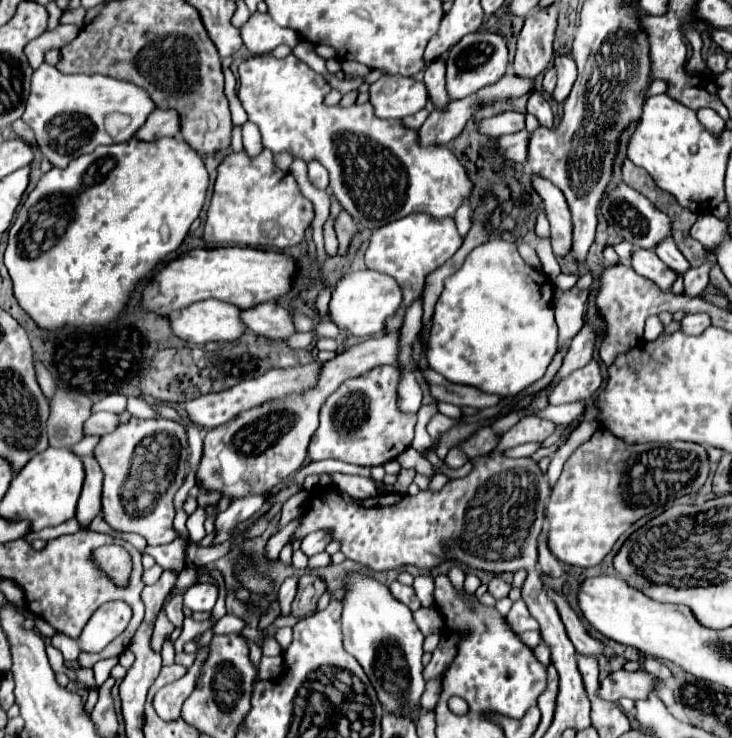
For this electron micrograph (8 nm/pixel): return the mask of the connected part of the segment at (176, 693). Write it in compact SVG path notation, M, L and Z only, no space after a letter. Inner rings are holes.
M210 645L198 649L198 655L196 655L196 661L194 665L188 669L188 673L184 677L180 677L178 681L174 683L168 683L166 687L162 687L156 695L154 695L154 709L156 713L166 719L166 721L174 721L180 717L180 709L182 709L182 703L190 697L190 693L194 691L194 687L198 685L198 679L200 679L200 671L206 663L206 659L210 657Z

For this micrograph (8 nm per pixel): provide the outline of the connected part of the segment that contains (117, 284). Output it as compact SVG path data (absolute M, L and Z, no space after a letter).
M132 137L118 145L96 147L92 155L70 161L70 165L66 169L56 169L56 167L50 169L48 173L42 175L42 179L38 181L34 191L30 191L26 201L20 205L16 219L8 233L4 265L8 267L8 273L14 283L14 297L18 299L20 307L34 319L34 323L38 323L38 327L44 331L58 331L62 327L82 327L82 325L84 327L86 325L106 327L112 321L118 321L122 317L124 307L128 307L136 287L142 281L148 283L156 275L156 271L162 267L162 263L166 263L166 259L182 245L184 237L188 235L190 225L198 219L198 213L204 205L206 189L208 189L208 171L204 167L204 161L186 141L182 141L178 137L162 137L158 141L140 141L140 139Z

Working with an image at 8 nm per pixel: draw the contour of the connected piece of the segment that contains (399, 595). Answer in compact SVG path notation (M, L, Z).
M396 579L396 581L390 583L390 591L392 591L392 595L394 595L398 601L402 601L404 605L408 605L410 611L416 611L416 609L420 607L420 601L418 601L418 597L416 597L416 593L414 593L414 589L412 589L410 585L404 585L404 583L400 583L400 581Z

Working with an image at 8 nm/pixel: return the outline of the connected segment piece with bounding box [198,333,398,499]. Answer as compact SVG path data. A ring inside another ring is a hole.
M388 333L378 339L366 339L354 347L348 347L336 359L322 363L318 383L302 393L292 393L280 399L266 401L258 407L238 413L224 425L218 425L206 433L204 455L198 467L198 483L210 491L220 491L230 499L244 497L248 493L268 495L276 485L294 475L306 459L306 449L312 433L318 427L318 411L338 385L350 377L364 375L378 365L396 365L398 337Z

